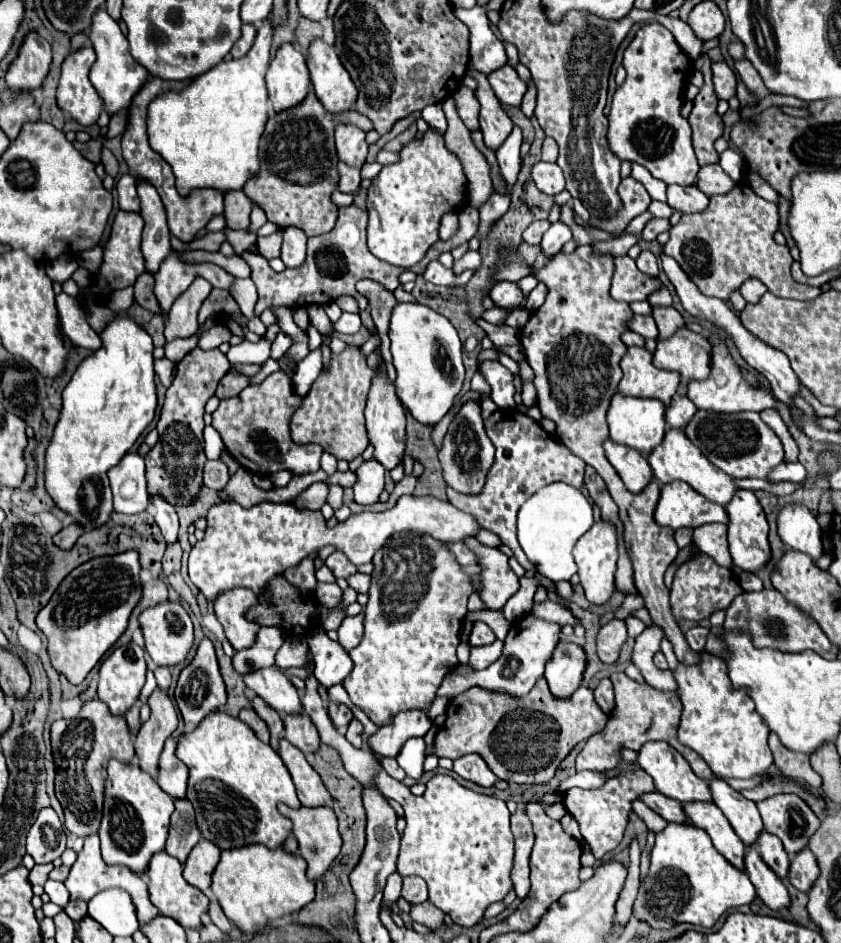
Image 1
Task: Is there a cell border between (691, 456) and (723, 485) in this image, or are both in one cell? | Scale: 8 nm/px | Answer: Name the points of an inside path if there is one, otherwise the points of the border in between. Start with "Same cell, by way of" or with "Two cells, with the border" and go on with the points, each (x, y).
Same cell, by way of (707, 472)

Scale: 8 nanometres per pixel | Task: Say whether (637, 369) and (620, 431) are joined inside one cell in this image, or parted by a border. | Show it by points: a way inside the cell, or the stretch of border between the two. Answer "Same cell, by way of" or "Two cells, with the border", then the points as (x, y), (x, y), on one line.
Two cells, with the border (618, 392), (620, 394), (623, 394), (625, 397), (630, 398), (634, 397), (656, 399), (662, 401), (666, 406)

